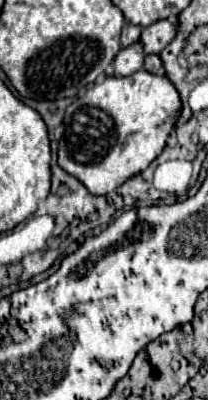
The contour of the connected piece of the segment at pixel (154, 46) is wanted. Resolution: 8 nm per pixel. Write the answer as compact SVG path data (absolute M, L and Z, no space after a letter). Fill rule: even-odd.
M160 20L150 24L148 28L142 28L140 42L144 48L144 54L158 54L166 44L174 40L174 24L170 20Z

